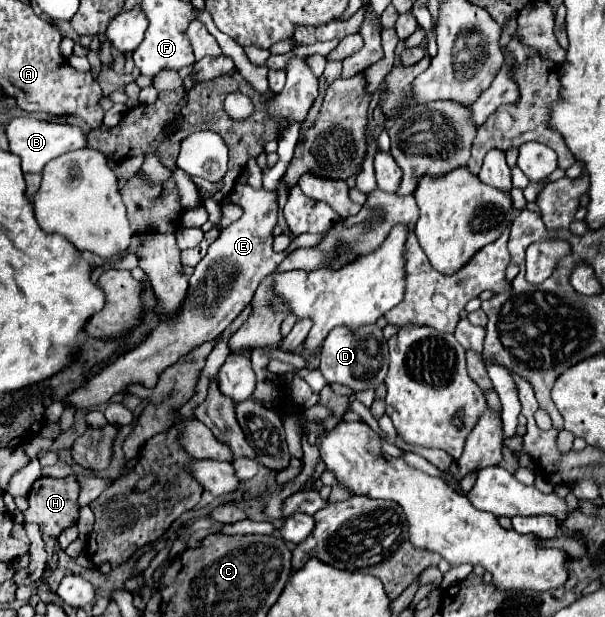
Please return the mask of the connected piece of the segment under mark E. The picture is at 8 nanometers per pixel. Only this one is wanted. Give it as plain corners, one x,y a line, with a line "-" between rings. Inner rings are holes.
236,185
230,193
230,199
244,209
244,215
230,227
222,229
220,237
208,247
208,255
200,261
190,277
188,295
184,297
180,309
170,317
162,317
146,341
138,345
138,349
134,347
104,367
100,373
90,377
86,385
74,389
64,399
66,407
84,409
104,405
116,393
122,393
134,383
152,389
168,365
174,365
180,357
190,353
190,349
216,339
242,313
242,309
250,305
260,281
274,273
274,269
284,259
284,255
272,249
274,227
278,223
278,193
264,187
252,189
250,185

